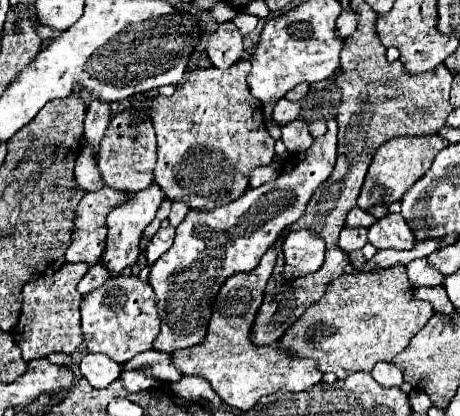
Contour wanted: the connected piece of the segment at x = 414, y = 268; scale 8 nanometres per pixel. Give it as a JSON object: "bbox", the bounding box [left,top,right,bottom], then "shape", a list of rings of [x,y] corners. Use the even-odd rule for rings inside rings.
{"bbox":[407,259,443,287],"shape":[[[415,259],[413,263],[407,265],[407,275],[409,281],[415,283],[415,287],[433,287],[433,285],[441,285],[443,283],[443,275],[427,263],[427,259]]]}

